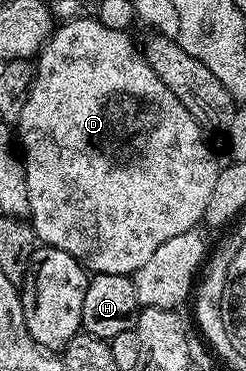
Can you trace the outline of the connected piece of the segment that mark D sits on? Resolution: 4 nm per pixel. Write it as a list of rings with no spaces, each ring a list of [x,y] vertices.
[[[72,17],[60,22],[39,52],[35,63],[35,80],[27,90],[25,109],[21,109],[17,124],[17,142],[25,165],[25,185],[29,185],[29,222],[35,228],[35,238],[40,244],[69,253],[69,257],[82,263],[88,272],[134,276],[135,271],[141,269],[141,265],[145,265],[149,257],[153,257],[155,250],[169,241],[169,237],[196,230],[204,222],[209,196],[213,194],[213,185],[217,185],[221,167],[220,164],[215,164],[215,155],[211,152],[210,145],[203,140],[203,128],[199,127],[189,110],[181,105],[181,101],[150,68],[144,52],[138,46],[135,48],[134,41],[130,39],[132,36],[125,31],[105,29],[98,18],[79,18]]]

